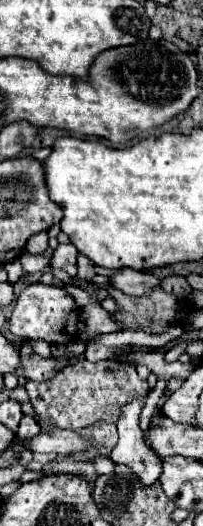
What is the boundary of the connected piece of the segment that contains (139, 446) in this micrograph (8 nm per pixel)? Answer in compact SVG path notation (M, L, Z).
M138 395L120 409L118 417L118 445L112 449L110 459L114 463L130 465L140 477L142 485L152 485L162 473L162 459L150 449L140 431L140 413L146 405L148 395Z

